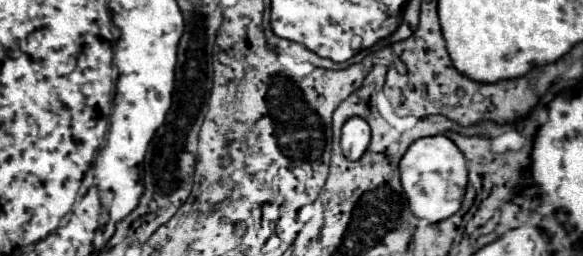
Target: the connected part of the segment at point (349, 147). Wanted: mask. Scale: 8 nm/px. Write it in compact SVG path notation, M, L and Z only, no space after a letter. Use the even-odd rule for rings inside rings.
M349 118L341 134L341 150L349 160L359 160L371 142L369 124L363 118Z

